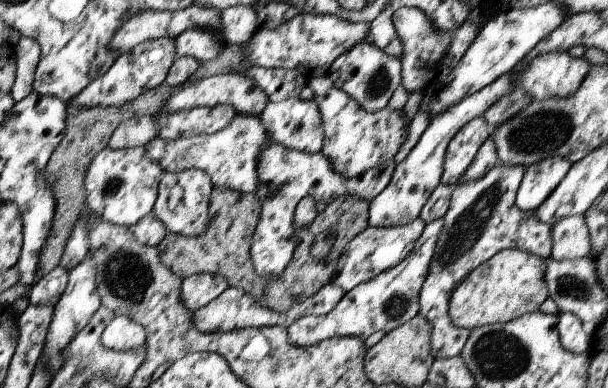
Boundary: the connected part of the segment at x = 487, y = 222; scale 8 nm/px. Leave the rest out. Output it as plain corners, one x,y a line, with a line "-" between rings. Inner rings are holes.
497,163
485,176
466,180
466,183
457,185
453,191
449,210
442,218
444,225
418,302
418,315
432,328
430,353
433,358
460,356
468,341
470,331
451,324
448,304
456,286
469,273
505,249
517,249
545,261
551,258
551,229
554,223
541,222
533,213
519,210
516,205
516,194
524,173
522,166
508,167

